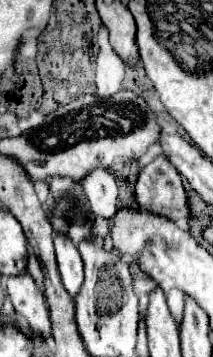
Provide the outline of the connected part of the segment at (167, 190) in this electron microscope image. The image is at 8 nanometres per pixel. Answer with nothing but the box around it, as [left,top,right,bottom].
[136,155,190,221]

